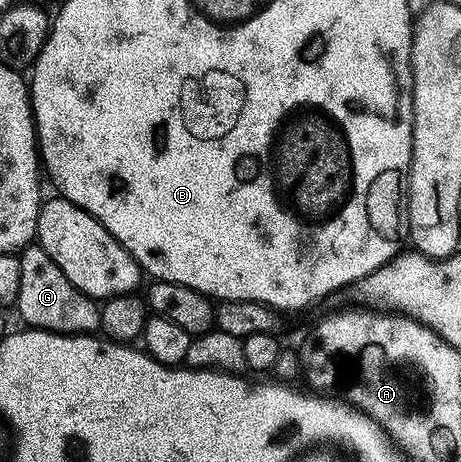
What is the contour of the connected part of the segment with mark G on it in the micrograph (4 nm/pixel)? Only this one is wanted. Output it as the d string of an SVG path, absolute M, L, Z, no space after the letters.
M39 244L28 245L18 254L18 258L21 263L21 291L17 310L19 309L19 317L23 320L24 326L44 329L50 333L85 333L88 335L94 334L99 329L100 302L96 298L85 295L85 291L73 287L73 283L69 283L69 279L65 279L65 271L61 271L61 267L57 267L57 263L53 263L53 259L49 259L49 255Z

